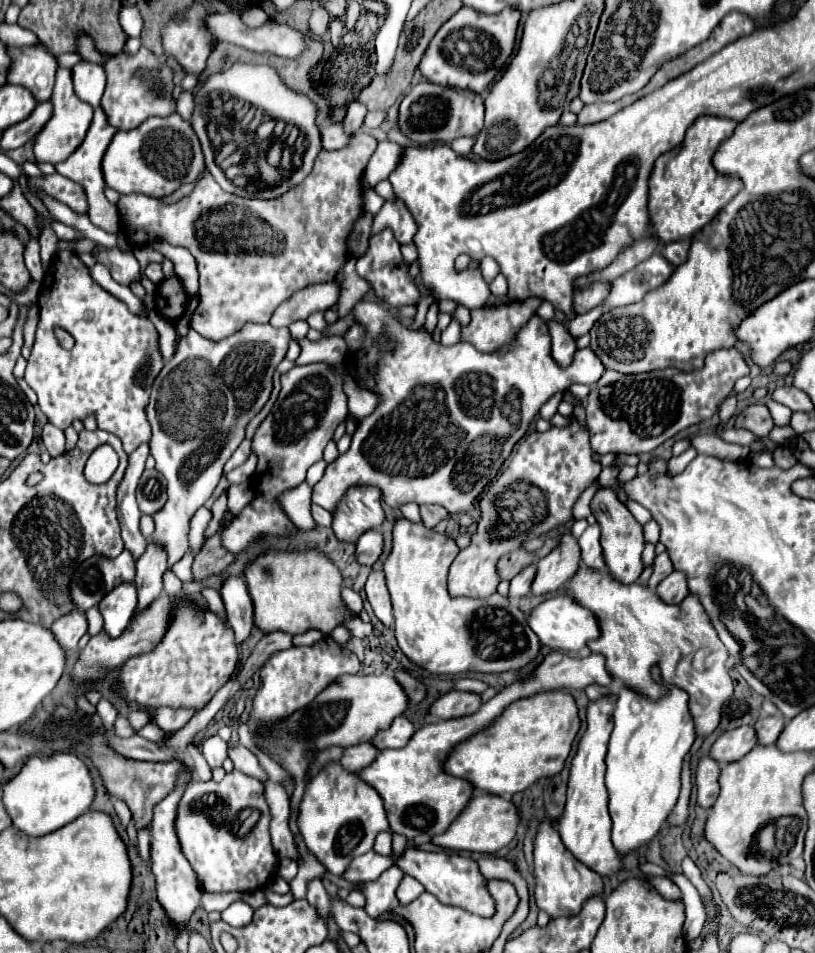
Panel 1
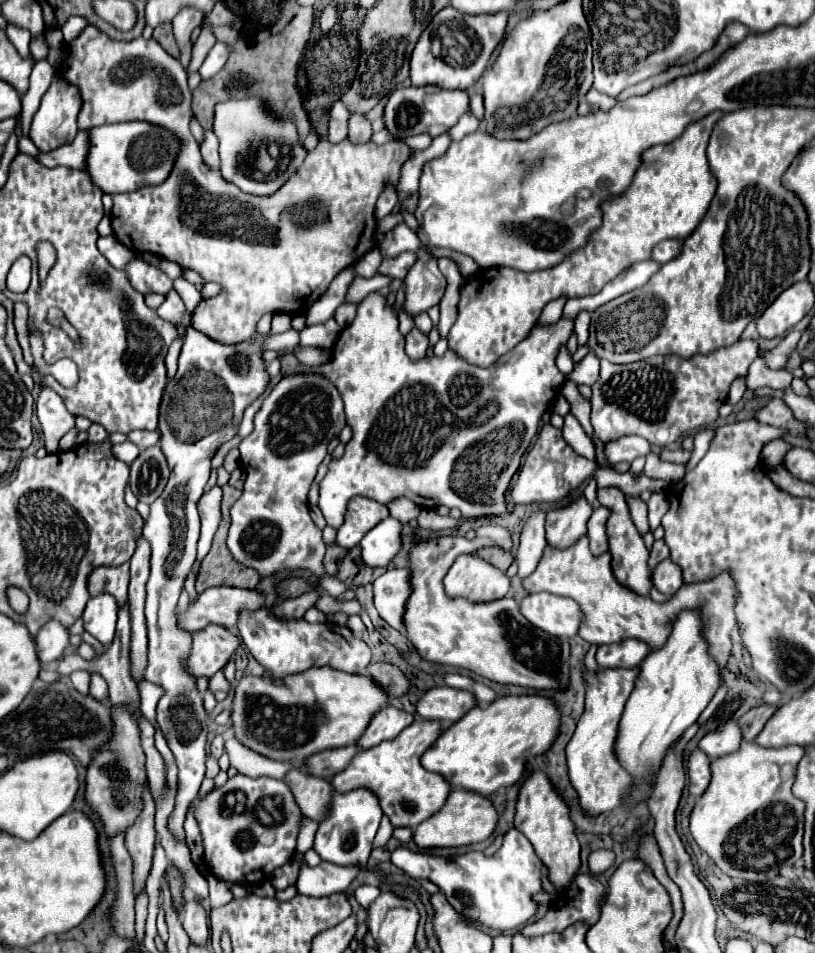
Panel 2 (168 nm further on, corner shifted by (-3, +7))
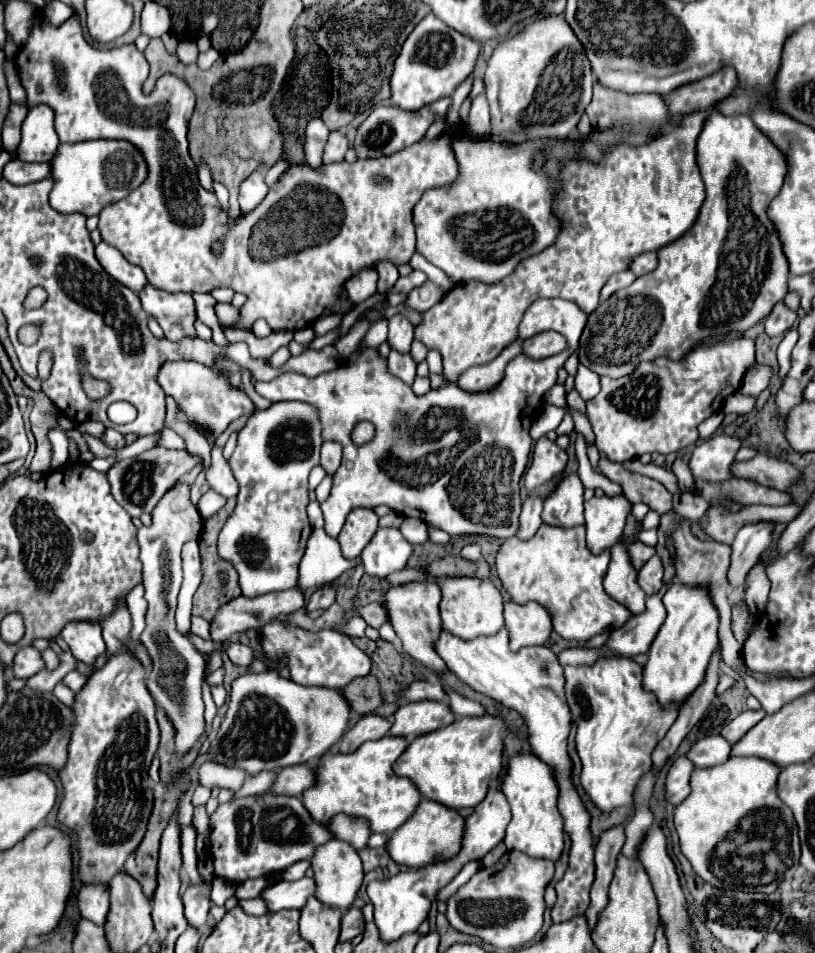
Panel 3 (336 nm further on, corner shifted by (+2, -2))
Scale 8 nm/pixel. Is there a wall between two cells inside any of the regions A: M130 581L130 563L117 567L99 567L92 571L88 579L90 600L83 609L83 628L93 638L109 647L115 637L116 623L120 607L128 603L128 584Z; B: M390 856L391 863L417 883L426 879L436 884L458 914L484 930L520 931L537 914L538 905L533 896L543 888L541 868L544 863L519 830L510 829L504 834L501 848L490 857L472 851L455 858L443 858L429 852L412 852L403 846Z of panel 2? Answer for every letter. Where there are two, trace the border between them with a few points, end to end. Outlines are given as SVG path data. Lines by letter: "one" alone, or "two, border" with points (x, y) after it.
A: two, border (90, 597), (101, 592), (108, 592), (120, 606)
B: one

